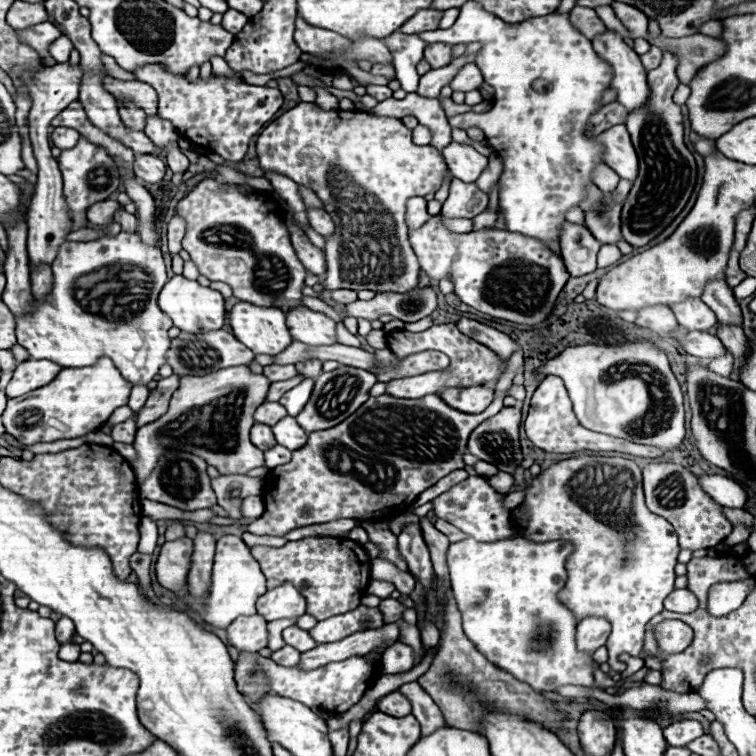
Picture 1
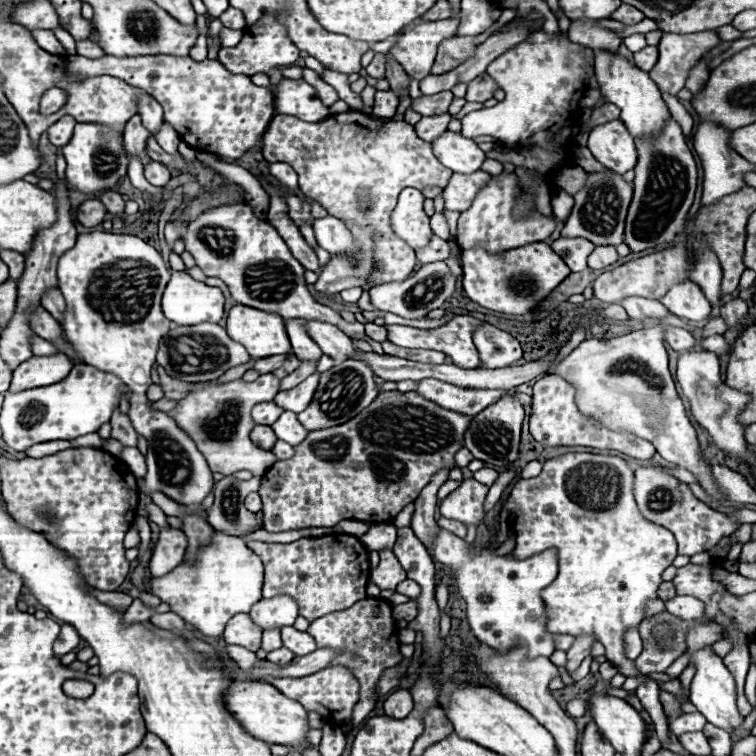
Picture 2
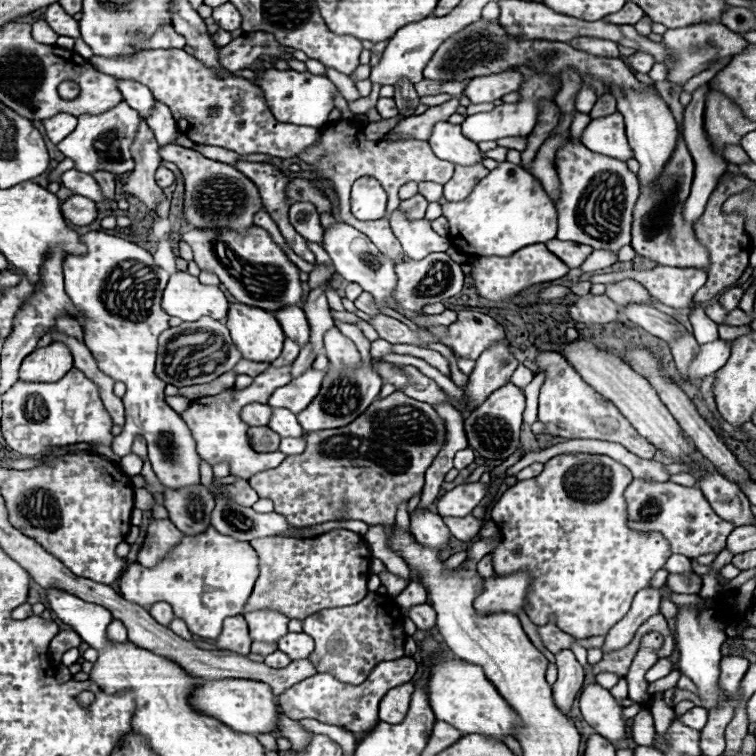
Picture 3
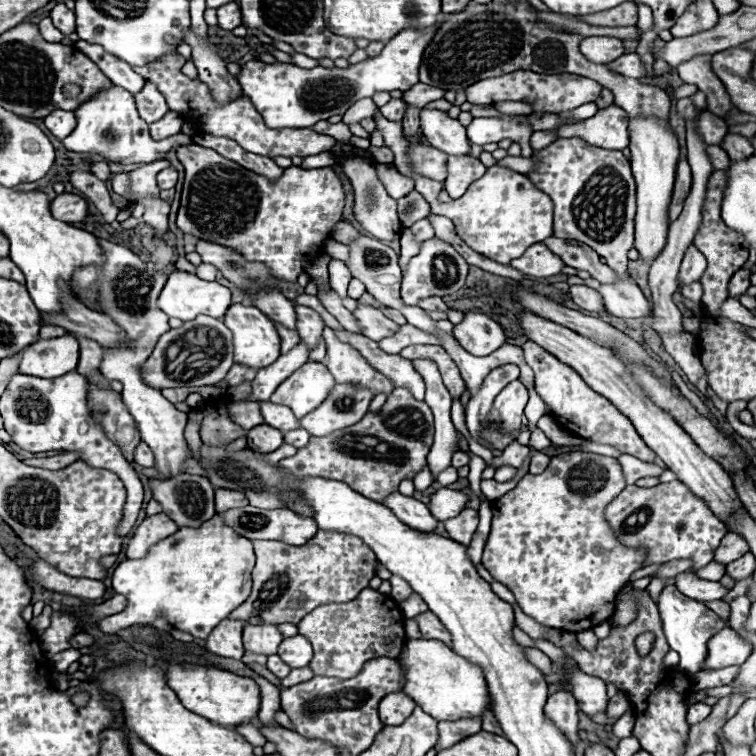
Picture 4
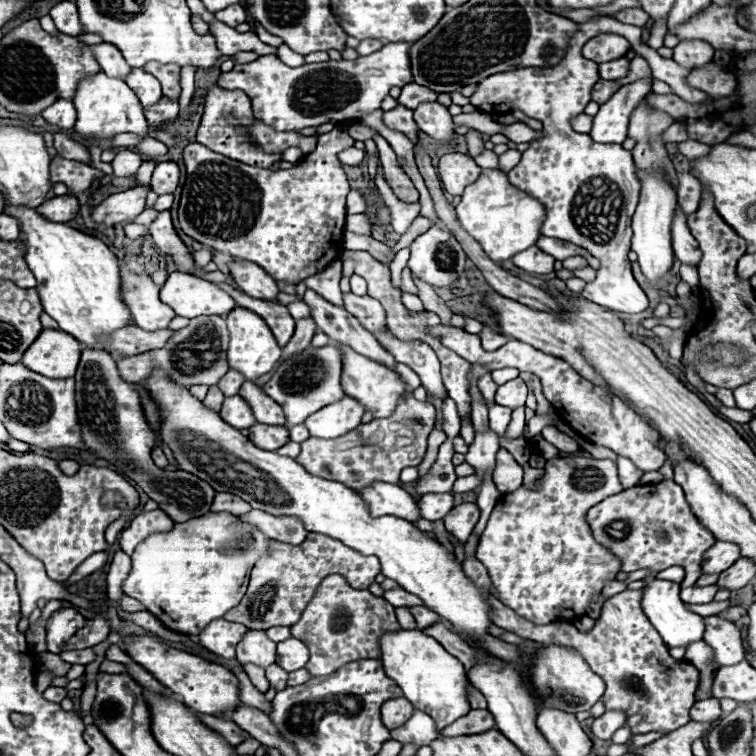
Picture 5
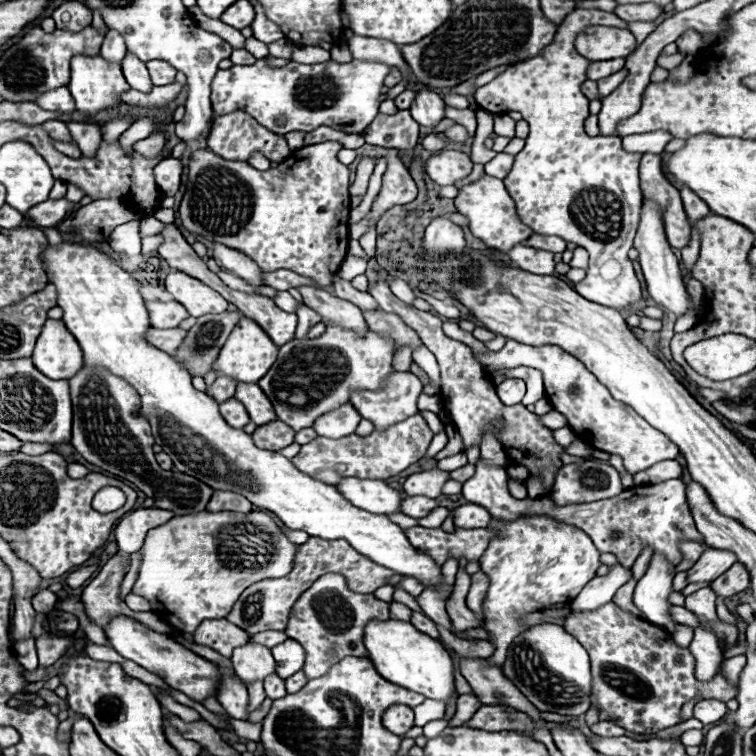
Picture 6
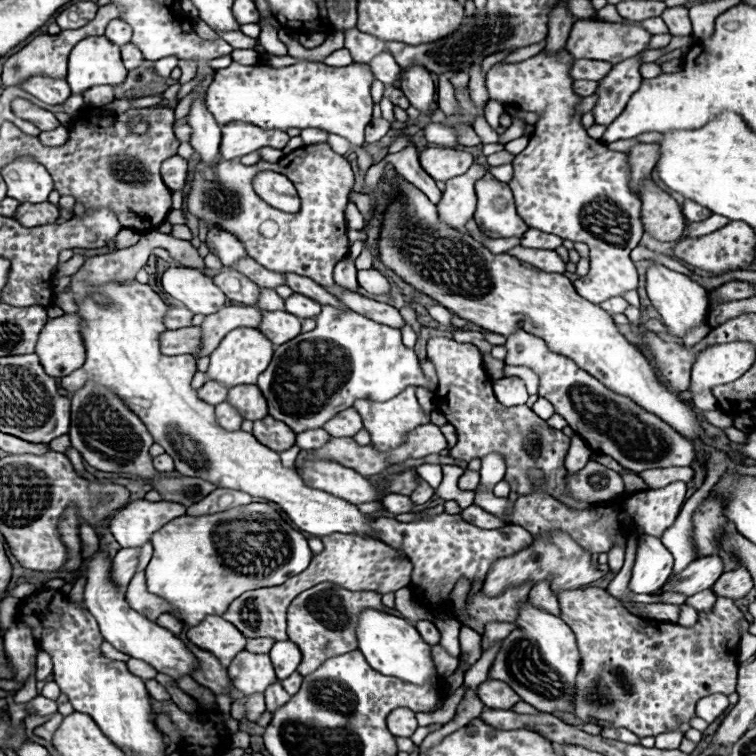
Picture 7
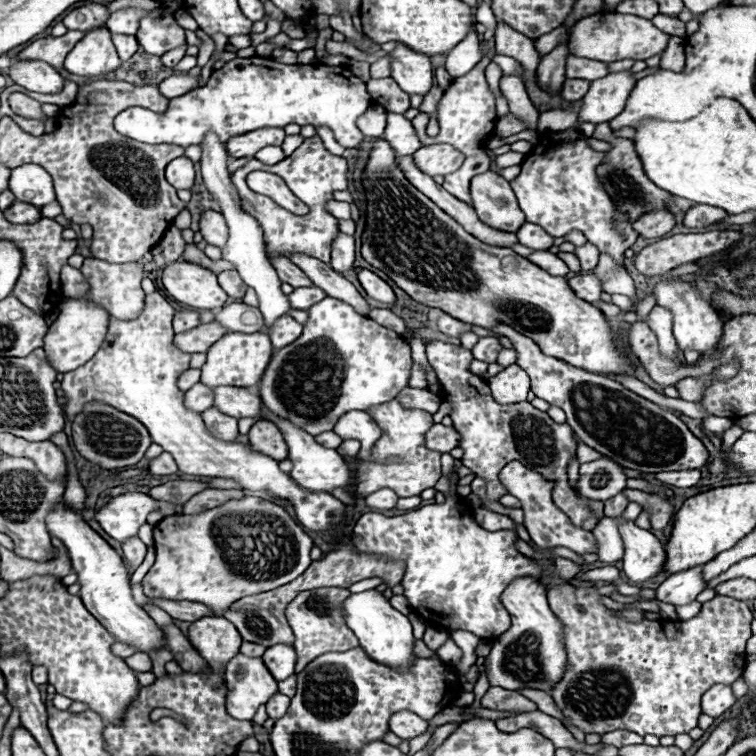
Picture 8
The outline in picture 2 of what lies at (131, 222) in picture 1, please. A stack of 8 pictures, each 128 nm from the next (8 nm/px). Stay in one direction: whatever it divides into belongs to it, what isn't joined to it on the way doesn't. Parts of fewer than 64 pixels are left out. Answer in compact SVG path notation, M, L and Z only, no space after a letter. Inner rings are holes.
M106 190L106 192L102 192L98 198L102 200L102 204L106 206L106 210L108 210L110 214L114 214L114 216L122 216L122 214L124 214L124 200L122 200L122 196L120 196L118 192Z

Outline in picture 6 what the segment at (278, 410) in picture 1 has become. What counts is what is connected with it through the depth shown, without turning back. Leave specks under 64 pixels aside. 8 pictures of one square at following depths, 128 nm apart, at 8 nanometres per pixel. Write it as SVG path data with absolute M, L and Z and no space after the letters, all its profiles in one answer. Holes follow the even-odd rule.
M226 400L224 404L220 404L220 414L232 428L244 428L250 422L248 414L244 412L244 406L236 404L236 400Z

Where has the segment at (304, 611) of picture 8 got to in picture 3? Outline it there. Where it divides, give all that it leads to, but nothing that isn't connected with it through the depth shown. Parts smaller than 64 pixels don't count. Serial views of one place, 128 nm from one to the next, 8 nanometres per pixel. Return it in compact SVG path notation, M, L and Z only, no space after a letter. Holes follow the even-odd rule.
M368 592L364 600L352 606L326 608L302 622L306 634L316 642L316 648L310 656L318 672L328 672L346 684L360 684L368 678L368 672L382 660L396 660L404 656L404 624L400 606L390 596L378 592Z

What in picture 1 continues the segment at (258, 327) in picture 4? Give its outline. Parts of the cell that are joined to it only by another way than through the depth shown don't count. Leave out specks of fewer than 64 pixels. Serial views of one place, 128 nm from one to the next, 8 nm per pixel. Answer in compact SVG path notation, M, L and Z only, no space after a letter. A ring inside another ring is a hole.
M240 302L230 310L228 320L234 336L254 354L276 356L292 344L286 316L280 308L256 308Z

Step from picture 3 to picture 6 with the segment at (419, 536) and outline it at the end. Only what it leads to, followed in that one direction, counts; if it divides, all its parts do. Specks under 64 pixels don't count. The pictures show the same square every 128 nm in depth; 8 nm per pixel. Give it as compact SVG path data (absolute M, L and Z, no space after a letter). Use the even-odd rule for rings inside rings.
M342 478L338 484L334 484L346 500L350 500L354 506L368 510L372 514L390 514L398 512L402 494L382 480L360 480L360 478Z

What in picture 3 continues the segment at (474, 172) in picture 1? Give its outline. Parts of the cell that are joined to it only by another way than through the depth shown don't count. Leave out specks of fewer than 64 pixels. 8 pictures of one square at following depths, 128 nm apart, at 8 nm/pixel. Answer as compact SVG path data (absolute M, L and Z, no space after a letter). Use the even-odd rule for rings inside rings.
M436 122L428 142L436 156L440 156L442 160L448 160L452 164L468 166L468 164L482 162L480 148L462 134L458 124Z

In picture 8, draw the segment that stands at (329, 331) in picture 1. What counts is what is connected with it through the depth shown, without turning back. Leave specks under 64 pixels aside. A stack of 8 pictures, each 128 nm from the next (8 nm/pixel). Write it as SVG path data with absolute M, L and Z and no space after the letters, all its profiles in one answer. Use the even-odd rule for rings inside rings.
M390 400L388 404L380 404L366 412L372 414L372 418L380 424L382 436L372 446L370 460L356 458L352 462L354 484L350 486L350 492L356 498L362 498L380 488L390 488L396 492L398 498L408 498L408 496L420 496L426 488L434 488L434 484L442 476L440 452L426 448L426 442L424 442L428 428L432 428L432 424L434 424L432 414L428 414L424 410L406 410L400 406L398 400ZM394 456L398 460L386 462L388 458L394 458Z

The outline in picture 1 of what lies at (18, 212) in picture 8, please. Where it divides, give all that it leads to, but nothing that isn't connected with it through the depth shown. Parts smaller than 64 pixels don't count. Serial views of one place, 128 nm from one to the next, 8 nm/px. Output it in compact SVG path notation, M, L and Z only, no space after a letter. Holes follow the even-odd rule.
M104 200L100 204L92 204L92 208L88 208L86 218L92 226L104 226L104 224L112 222L112 216L118 208L120 208L120 204L116 200Z

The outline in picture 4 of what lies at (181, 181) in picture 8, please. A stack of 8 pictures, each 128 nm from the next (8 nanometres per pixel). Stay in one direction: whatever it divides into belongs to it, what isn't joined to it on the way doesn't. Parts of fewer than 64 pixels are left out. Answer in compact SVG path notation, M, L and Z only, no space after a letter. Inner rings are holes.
M168 166L168 168L164 168L164 170L160 170L160 172L158 172L156 180L158 180L158 186L160 186L160 190L174 188L174 186L176 186L176 182L178 182L178 172L176 172L176 168Z

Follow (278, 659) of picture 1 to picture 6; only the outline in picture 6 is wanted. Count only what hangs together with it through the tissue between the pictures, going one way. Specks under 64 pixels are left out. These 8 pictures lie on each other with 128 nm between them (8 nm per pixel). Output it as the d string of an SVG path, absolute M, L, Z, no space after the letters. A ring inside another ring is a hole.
M272 674L272 676L268 676L268 678L264 680L264 688L266 688L268 698L272 698L272 700L278 700L278 698L284 698L284 696L286 696L284 680L282 680L280 676L276 676L276 674Z

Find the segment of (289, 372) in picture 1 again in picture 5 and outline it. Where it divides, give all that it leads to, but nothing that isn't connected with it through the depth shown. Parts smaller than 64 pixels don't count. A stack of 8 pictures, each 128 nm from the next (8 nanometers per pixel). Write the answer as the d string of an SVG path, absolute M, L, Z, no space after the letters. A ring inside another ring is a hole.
M216 282L216 286L226 290L236 300L236 306L258 314L270 326L270 330L280 346L288 344L288 340L292 338L292 332L294 332L294 318L290 316L286 306L282 306L278 302L268 302L268 300L254 300L252 296L248 296L242 290L236 290L224 282Z

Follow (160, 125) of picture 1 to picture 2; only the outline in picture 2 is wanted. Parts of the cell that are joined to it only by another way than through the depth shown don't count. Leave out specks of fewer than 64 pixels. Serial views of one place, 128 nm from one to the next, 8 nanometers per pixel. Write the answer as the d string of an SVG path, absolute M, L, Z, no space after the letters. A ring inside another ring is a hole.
M140 94L140 100L136 100L138 104L138 114L142 116L142 124L154 134L158 130L158 126L162 124L162 108L160 104L150 96L150 94Z

